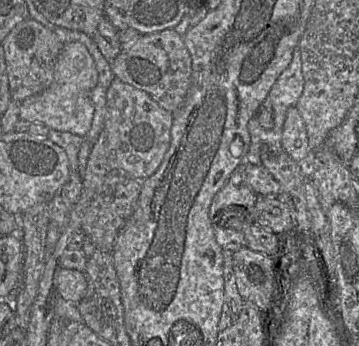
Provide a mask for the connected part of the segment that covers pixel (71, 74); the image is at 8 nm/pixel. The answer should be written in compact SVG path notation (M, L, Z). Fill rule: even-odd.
M81 42L65 43L56 61L52 83L44 91L20 102L19 117L31 123L41 122L52 130L72 132L86 137L94 116L95 108L91 94L97 82L95 60L87 47Z

